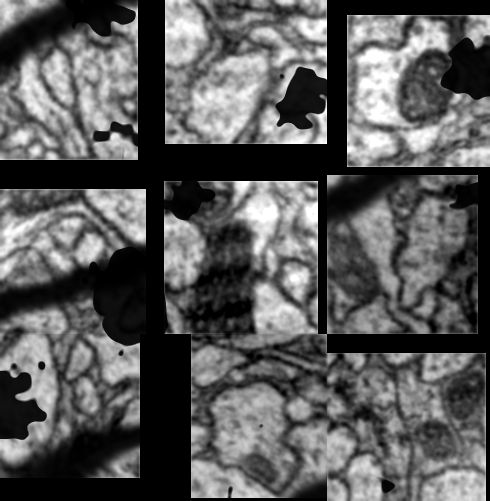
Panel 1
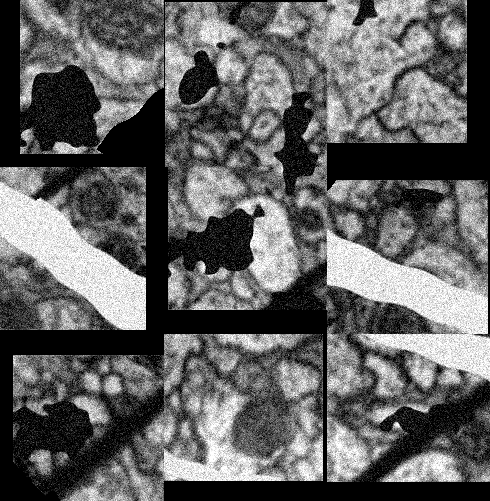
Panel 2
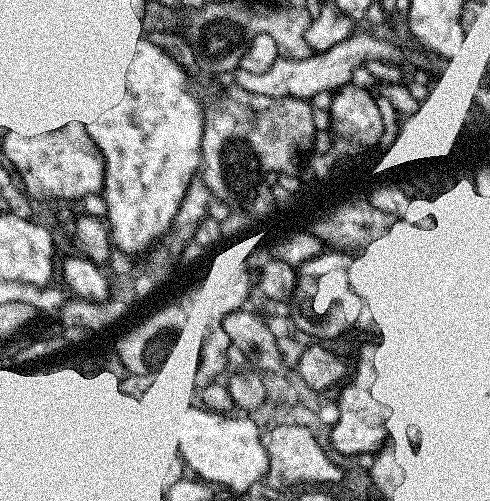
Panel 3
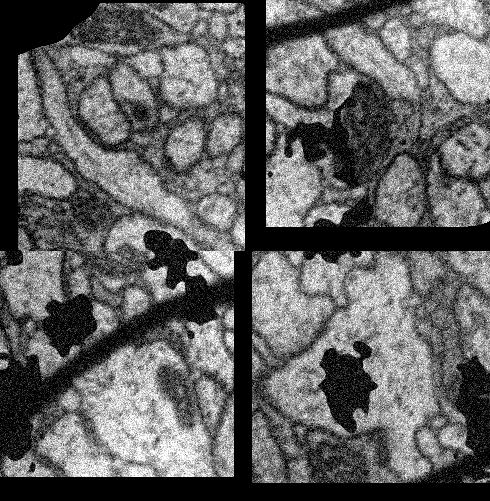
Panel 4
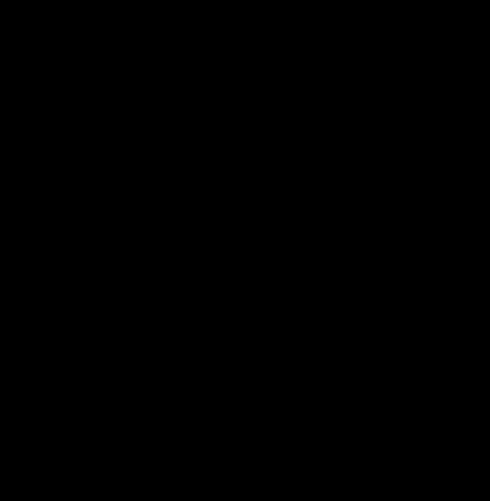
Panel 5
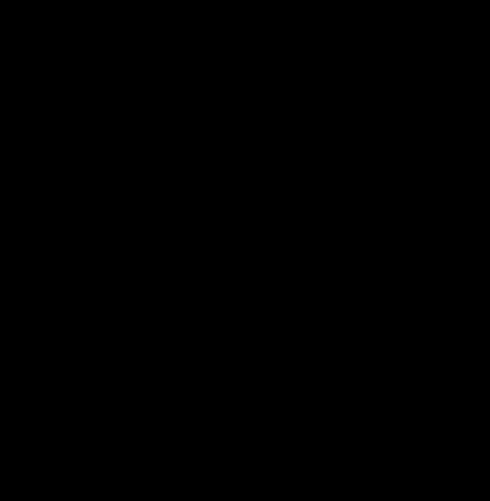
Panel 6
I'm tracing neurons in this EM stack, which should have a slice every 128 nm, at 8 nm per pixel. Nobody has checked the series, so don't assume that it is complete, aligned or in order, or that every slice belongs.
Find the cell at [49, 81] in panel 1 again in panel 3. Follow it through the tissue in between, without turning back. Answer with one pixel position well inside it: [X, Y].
[263, 49]

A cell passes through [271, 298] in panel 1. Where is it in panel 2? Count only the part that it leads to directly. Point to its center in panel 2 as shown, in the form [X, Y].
[348, 69]

